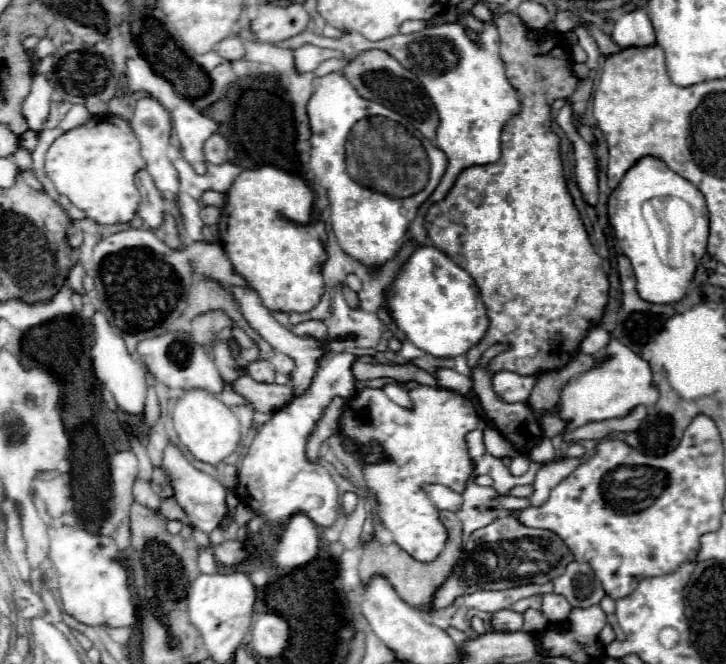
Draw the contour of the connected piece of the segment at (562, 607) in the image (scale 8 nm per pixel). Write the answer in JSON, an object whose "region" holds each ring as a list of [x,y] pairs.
{"region":[[[546,594],[544,602],[542,602],[542,614],[550,624],[562,624],[568,620],[572,606],[568,604],[568,600],[564,600],[564,596],[556,596],[556,594]]]}

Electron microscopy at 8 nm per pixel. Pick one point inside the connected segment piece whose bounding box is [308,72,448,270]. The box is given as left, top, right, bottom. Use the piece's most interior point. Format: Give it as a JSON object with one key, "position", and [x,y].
{"position":[371,229]}

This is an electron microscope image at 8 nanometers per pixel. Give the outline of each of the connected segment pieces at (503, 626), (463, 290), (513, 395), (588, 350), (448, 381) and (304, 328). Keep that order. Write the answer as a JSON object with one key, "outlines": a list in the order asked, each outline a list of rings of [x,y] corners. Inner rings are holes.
{"outlines":[[[[500,610],[492,616],[492,624],[502,632],[516,632],[522,630],[522,614],[516,614],[512,610]]],[[[422,246],[414,250],[396,276],[392,296],[386,298],[384,306],[416,348],[436,358],[456,358],[476,346],[488,330],[488,316],[480,290],[476,284],[472,288],[472,284],[472,276],[444,256],[444,252]]],[[[496,372],[492,376],[495,392],[506,402],[526,402],[538,376],[520,376],[516,372]]],[[[594,326],[594,328],[590,330],[590,334],[582,340],[580,350],[582,350],[584,354],[596,354],[596,352],[600,352],[600,350],[610,342],[610,338],[612,338],[612,334],[610,334],[608,330],[604,330],[604,328],[600,328],[600,326]]],[[[440,370],[436,374],[436,378],[442,388],[448,388],[448,390],[454,390],[460,394],[468,394],[472,390],[472,380],[468,376],[454,372],[454,370]]],[[[308,320],[308,322],[302,322],[302,324],[294,324],[294,326],[290,326],[290,330],[296,336],[310,336],[310,338],[316,338],[316,340],[320,340],[326,334],[326,326],[320,320]]]]}

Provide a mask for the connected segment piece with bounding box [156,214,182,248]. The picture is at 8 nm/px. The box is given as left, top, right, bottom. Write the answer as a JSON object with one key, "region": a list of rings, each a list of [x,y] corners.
{"region":[[[170,214],[164,216],[164,222],[160,228],[156,228],[156,234],[160,236],[160,240],[164,240],[170,248],[180,248],[180,238],[178,238],[178,230],[176,230],[176,222]]]}

